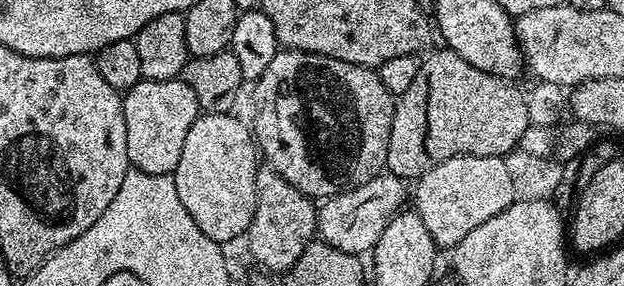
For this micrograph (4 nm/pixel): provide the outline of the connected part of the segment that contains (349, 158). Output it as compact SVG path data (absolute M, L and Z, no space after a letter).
M281 48L270 59L270 67L262 71L260 78L251 86L252 89L252 121L250 128L252 136L258 146L258 153L261 158L266 160L267 168L274 170L286 183L298 187L302 195L313 199L327 199L350 191L354 187L362 187L362 183L370 183L379 173L385 172L386 169L386 151L390 143L390 127L394 123L394 111L396 110L397 98L392 96L390 91L382 83L379 72L375 68L366 65L355 65L354 63L342 63L342 59L330 59L326 55L317 53L307 53L297 49Z

